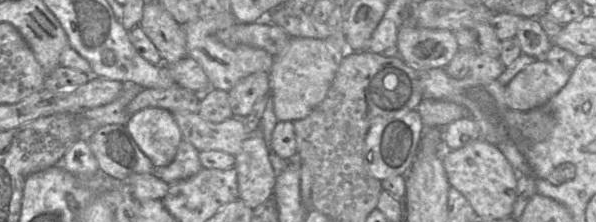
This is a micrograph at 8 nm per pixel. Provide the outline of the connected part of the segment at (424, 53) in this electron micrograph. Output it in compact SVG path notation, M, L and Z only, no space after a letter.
M409 18L397 39L399 56L416 69L446 68L460 49L454 31L421 28Z

